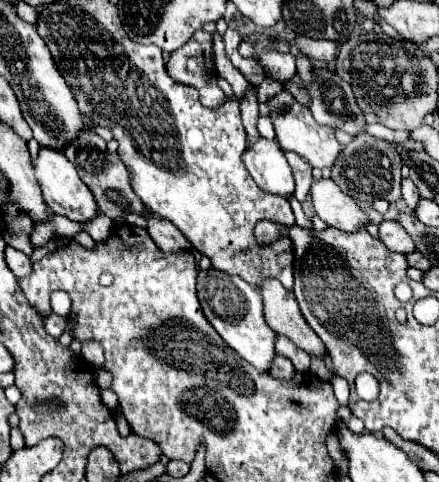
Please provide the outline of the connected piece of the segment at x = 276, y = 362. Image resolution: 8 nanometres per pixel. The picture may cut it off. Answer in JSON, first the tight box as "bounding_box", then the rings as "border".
{"bounding_box":[269,355,297,379],"border":[[[277,355],[277,357],[273,359],[271,371],[269,371],[271,377],[275,377],[275,379],[289,379],[289,377],[293,377],[295,373],[297,373],[297,371],[295,371],[295,367],[293,367],[293,363],[291,363],[289,359],[285,359],[285,357],[281,357],[281,355]]]}

